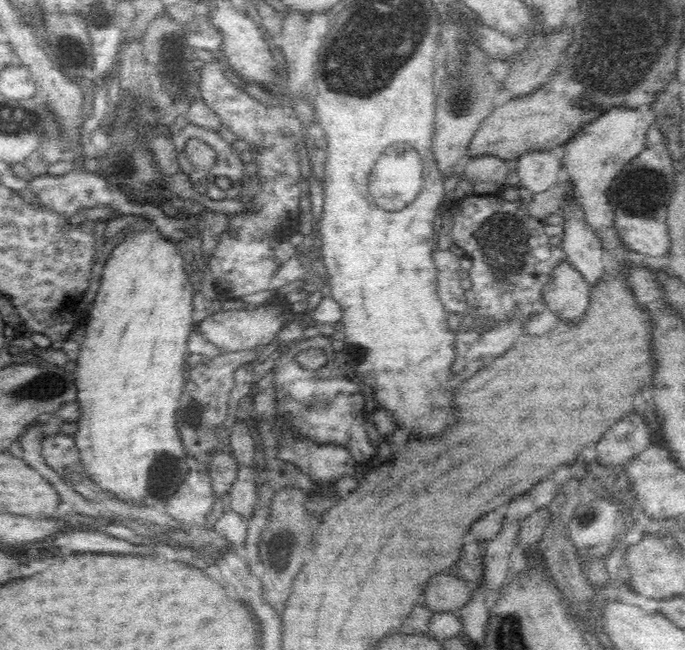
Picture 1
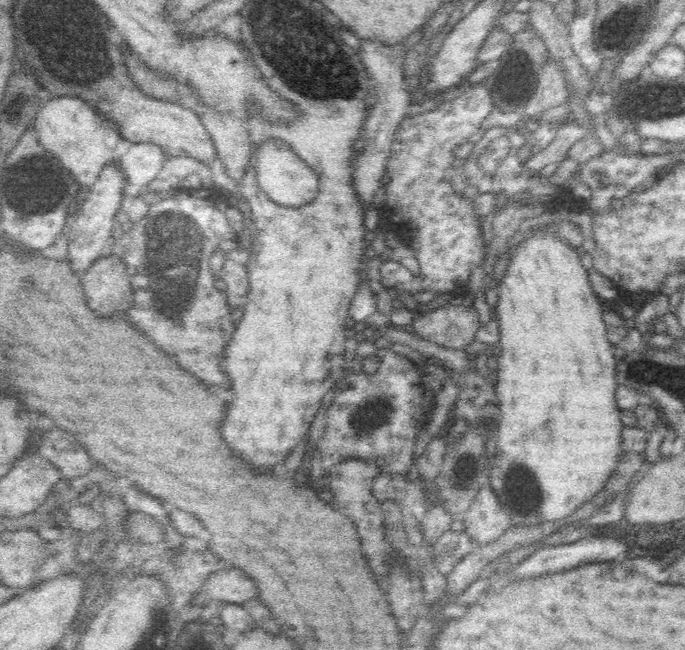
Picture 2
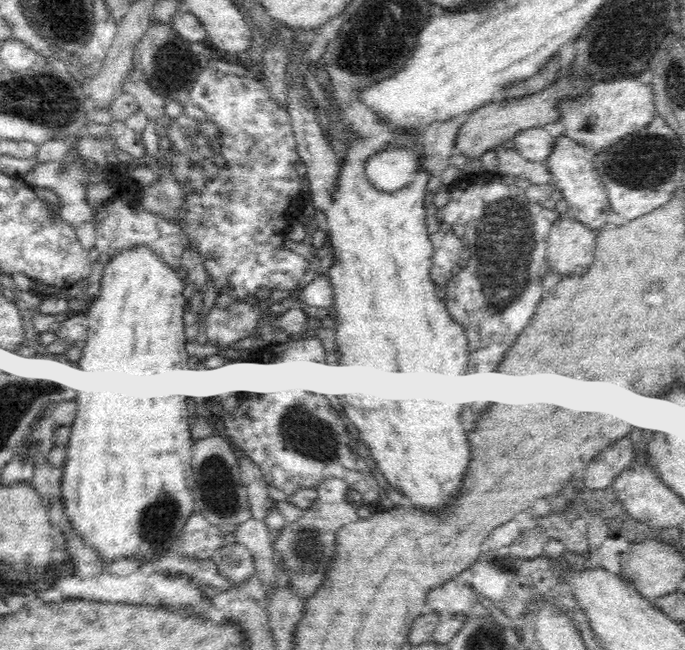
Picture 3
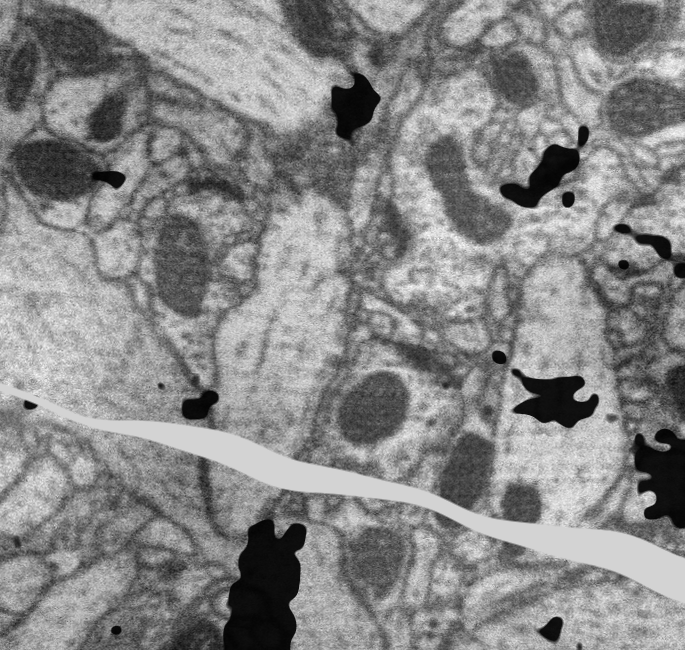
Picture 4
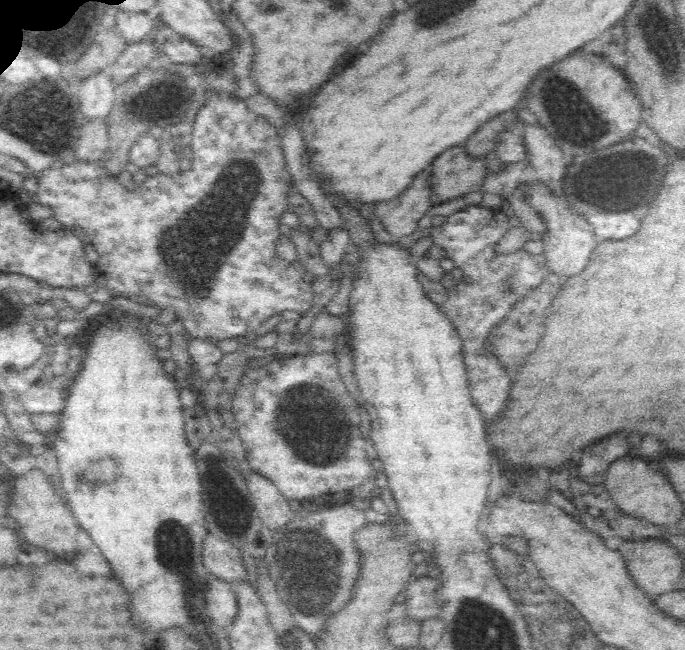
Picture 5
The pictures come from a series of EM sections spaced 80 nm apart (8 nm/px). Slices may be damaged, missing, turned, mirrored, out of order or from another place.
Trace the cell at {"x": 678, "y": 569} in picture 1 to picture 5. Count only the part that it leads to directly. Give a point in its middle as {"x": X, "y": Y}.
{"x": 656, "y": 568}

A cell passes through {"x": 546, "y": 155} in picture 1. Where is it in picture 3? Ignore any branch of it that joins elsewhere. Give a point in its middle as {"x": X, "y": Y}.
{"x": 536, "y": 143}

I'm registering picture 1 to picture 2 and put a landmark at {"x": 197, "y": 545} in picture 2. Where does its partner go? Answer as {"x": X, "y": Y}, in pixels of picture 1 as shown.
{"x": 478, "y": 554}

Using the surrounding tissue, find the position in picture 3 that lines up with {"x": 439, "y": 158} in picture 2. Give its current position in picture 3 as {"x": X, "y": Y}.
{"x": 246, "y": 138}

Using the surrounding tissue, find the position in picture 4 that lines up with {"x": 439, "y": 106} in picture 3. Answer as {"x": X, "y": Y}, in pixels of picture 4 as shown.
{"x": 255, "y": 94}

